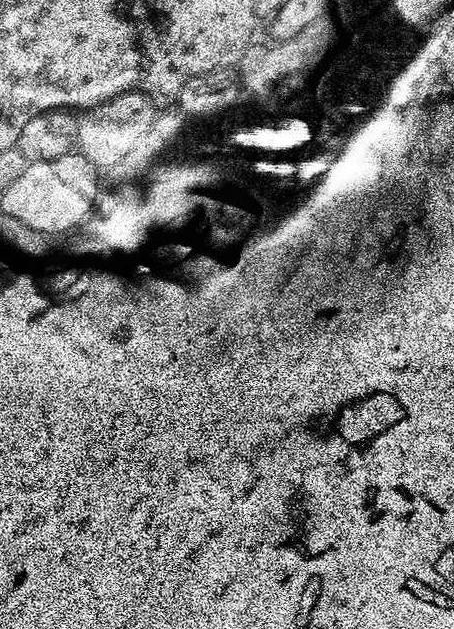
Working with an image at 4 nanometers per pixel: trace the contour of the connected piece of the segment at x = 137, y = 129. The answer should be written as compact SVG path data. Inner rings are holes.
M119 93L102 103L85 109L76 117L75 148L90 163L97 167L110 167L122 159L122 155L130 155L130 147L138 140L138 135L150 127L158 109L152 98L144 93Z

